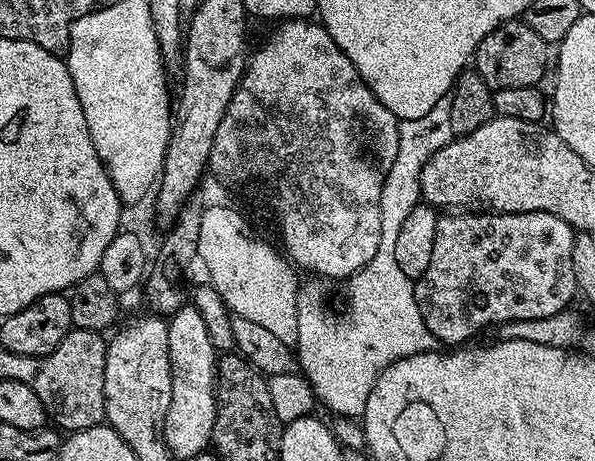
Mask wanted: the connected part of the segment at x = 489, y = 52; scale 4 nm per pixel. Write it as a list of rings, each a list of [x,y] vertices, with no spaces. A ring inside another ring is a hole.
[[[517,17],[498,25],[478,45],[474,56],[474,69],[486,81],[493,91],[502,89],[518,89],[519,87],[535,87],[546,70],[550,59],[550,45],[524,23],[523,18]]]

